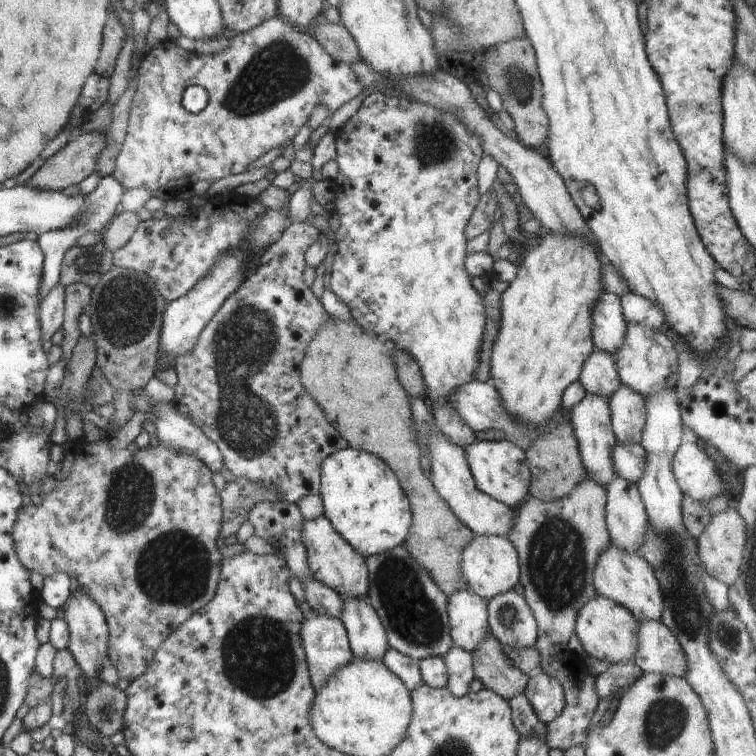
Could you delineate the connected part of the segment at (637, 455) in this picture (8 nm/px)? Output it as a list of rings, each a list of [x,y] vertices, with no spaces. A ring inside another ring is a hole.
[[[618,442],[612,448],[611,460],[617,475],[636,484],[646,467],[646,454],[640,443]]]

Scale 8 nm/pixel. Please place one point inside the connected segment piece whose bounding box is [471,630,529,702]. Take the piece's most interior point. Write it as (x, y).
(491, 665)

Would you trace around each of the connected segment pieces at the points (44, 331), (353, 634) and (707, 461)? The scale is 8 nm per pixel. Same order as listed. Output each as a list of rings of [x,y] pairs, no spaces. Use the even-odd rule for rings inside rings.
[[[58,284],[39,303],[39,324],[42,342],[52,339],[52,336],[63,328],[65,312],[65,288]]]
[[[346,597],[343,600],[340,620],[344,624],[344,629],[347,631],[353,657],[373,660],[383,659],[386,650],[389,648],[387,635],[376,610],[367,600],[359,599],[358,597]]]
[[[694,438],[683,441],[676,450],[672,460],[672,473],[683,495],[687,495],[692,500],[708,503],[712,497],[725,494],[724,485],[720,474],[716,472],[715,463],[707,456],[703,445]]]

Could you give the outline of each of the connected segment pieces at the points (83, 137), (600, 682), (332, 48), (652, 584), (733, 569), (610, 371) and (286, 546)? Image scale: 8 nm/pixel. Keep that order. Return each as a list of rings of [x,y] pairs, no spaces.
[[[90,132],[88,134],[73,135],[70,142],[54,156],[48,158],[38,171],[28,180],[26,187],[43,189],[44,191],[62,191],[66,188],[80,185],[90,177],[96,169],[96,160],[104,149],[105,133]]]
[[[614,663],[606,672],[595,677],[595,692],[599,699],[606,698],[610,694],[619,695],[626,688],[632,685],[637,679],[641,677],[640,668],[636,664],[631,663]]]
[[[318,19],[309,30],[313,38],[335,60],[347,63],[349,66],[360,59],[358,48],[350,32],[340,23],[331,23]]]
[[[613,543],[605,552],[599,555],[593,573],[593,586],[597,595],[607,597],[614,600],[617,604],[624,606],[639,622],[647,621],[648,619],[659,621],[663,615],[663,593],[661,592],[658,580],[654,577],[652,568],[638,554],[627,552]]]
[[[729,508],[725,512],[712,514],[709,524],[696,542],[699,562],[705,572],[723,584],[734,585],[740,573],[746,543],[745,523],[737,510]]]
[[[595,349],[584,362],[579,381],[586,392],[609,400],[621,386],[614,356]]]
[[[279,501],[278,503],[261,503],[258,504],[249,515],[249,521],[254,527],[254,535],[264,540],[274,548],[276,553],[281,553],[283,558],[289,564],[290,572],[294,574],[302,583],[309,577],[314,577],[311,574],[309,563],[307,562],[307,553],[304,544],[301,542],[301,531],[303,528],[304,519],[296,503],[288,503]]]

